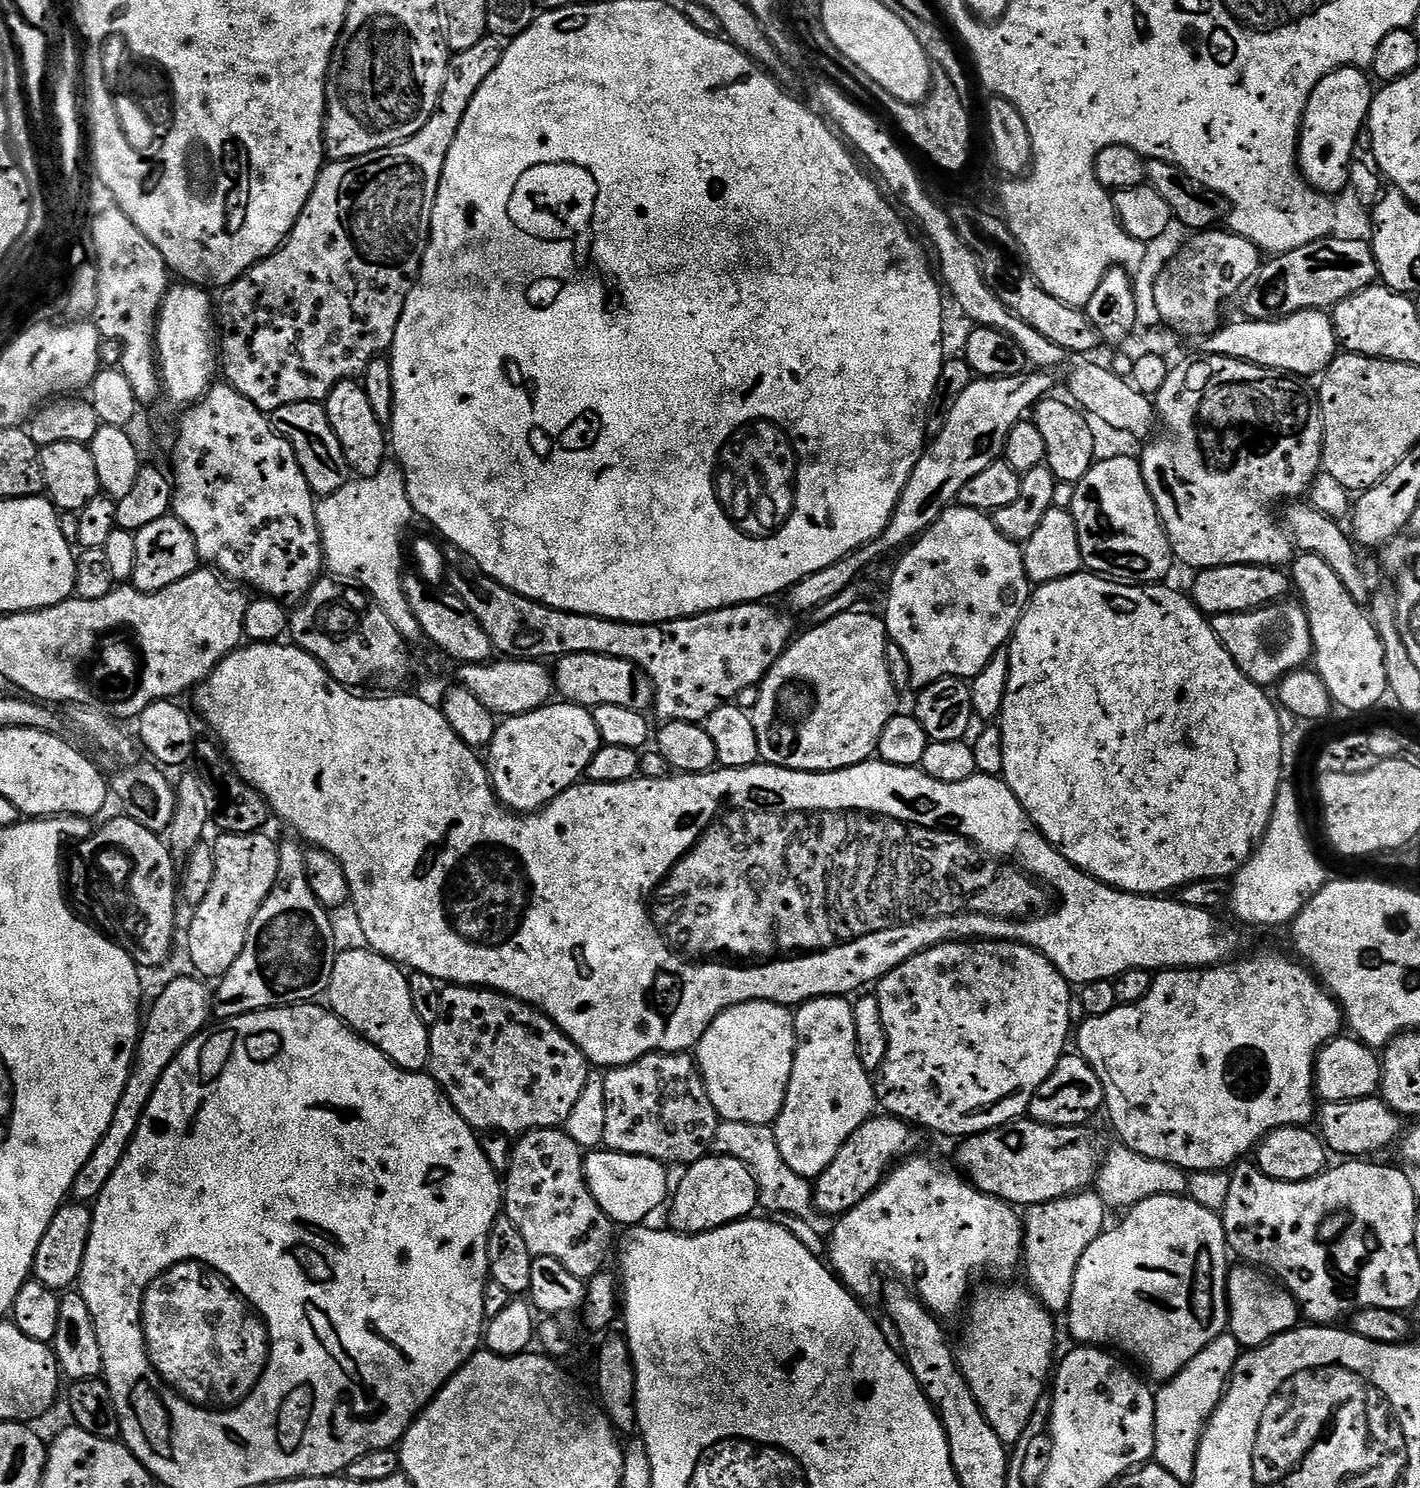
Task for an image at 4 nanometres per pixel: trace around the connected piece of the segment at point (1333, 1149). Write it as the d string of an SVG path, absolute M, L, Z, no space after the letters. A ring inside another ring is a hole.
M1369 1098L1367 1100L1347 1100L1337 1104L1325 1103L1324 1109L1319 1109L1318 1120L1320 1116L1320 1128L1318 1135L1324 1141L1329 1153L1340 1155L1340 1158L1372 1158L1375 1152L1380 1152L1383 1148L1388 1148L1397 1143L1402 1136L1402 1117L1400 1113L1395 1112L1390 1105L1385 1104L1383 1099Z

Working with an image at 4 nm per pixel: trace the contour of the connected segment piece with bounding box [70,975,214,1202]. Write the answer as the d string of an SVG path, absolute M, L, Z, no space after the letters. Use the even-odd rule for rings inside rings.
M180 976L170 981L153 1002L152 1009L149 1012L147 1009L142 1020L140 1040L136 1044L136 1059L132 1062L132 1071L128 1073L122 1098L118 1098L118 1106L114 1106L114 1118L110 1118L106 1134L102 1134L98 1146L94 1146L94 1154L86 1158L86 1166L82 1166L82 1170L78 1170L78 1178L74 1178L70 1193L73 1201L94 1202L99 1198L106 1182L110 1182L110 1174L118 1170L118 1162L122 1162L166 1066L170 1066L176 1055L209 1023L208 1012L210 1016L214 1008L213 993L204 985L207 983L203 979L192 976Z

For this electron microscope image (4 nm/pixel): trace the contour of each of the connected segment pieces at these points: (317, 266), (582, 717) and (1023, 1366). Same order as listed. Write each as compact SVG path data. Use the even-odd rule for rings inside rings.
M489 34L480 39L475 46L470 46L470 50L451 53L446 70L446 82L442 86L440 95L440 105L436 107L426 126L422 126L422 130L418 130L418 134L414 134L409 140L402 140L398 144L390 145L389 148L383 148L365 156L355 156L349 160L325 163L320 169L320 176L316 180L314 190L287 240L271 256L257 262L248 271L242 273L239 280L233 280L219 293L218 352L222 357L222 376L224 372L223 379L228 385L238 390L242 398L250 398L250 402L254 402L258 410L270 414L278 410L278 406L290 406L290 402L310 402L311 400L323 402L328 399L330 390L334 390L334 386L338 386L344 380L363 377L366 366L370 366L372 359L375 356L385 355L391 349L394 334L398 330L398 322L402 318L402 310L406 306L408 292L412 289L424 257L424 248L428 245L428 231L432 228L432 211L446 166L446 158L450 154L450 146L458 134L458 126L462 126L462 118L466 118L466 110L474 94L478 94L482 82L486 82L486 78L490 78L490 74L498 70L498 62L502 62L505 47L505 41L501 37Z
M549 702L533 712L501 719L497 723L492 740L486 745L486 752L488 752L486 767L492 781L492 788L496 792L496 799L505 808L517 814L538 812L551 800L558 798L558 794L581 783L594 754L598 754L598 750L602 746L598 726L589 709L585 708L583 704L556 703Z
M1027 1287L1022 1288L996 1288L992 1292L992 1296L988 1296L985 1300L976 1300L967 1309L968 1312L968 1329L964 1332L964 1341L958 1344L958 1363L962 1374L966 1378L966 1382L970 1386L970 1390L974 1394L974 1398L978 1402L978 1406L982 1410L982 1414L986 1414L986 1418L990 1422L990 1426L994 1426L994 1434L998 1434L998 1438L1002 1438L1005 1446L1014 1446L1022 1438L1022 1434L1026 1430L1026 1426L1030 1422L1030 1418L1034 1414L1034 1410L1038 1406L1040 1400L1045 1399L1046 1385L1049 1383L1050 1377L1054 1372L1054 1359L1052 1355L1056 1352L1056 1324L1053 1313L1043 1307L1039 1300L1032 1294Z

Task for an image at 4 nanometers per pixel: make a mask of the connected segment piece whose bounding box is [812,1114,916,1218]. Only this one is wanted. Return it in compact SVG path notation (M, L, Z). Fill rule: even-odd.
M887 1114L873 1115L862 1127L854 1130L842 1150L838 1150L838 1158L834 1158L834 1162L830 1162L825 1172L814 1181L815 1211L839 1218L862 1203L884 1181L893 1165L913 1151L916 1136L912 1132L915 1132L913 1125Z

